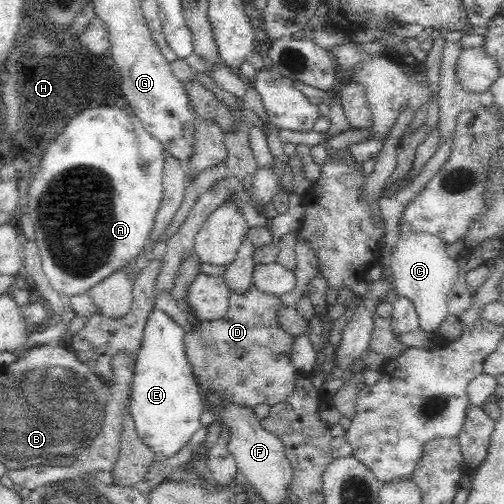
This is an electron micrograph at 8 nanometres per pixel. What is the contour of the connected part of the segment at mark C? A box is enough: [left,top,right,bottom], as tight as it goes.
[390,227,463,333]

